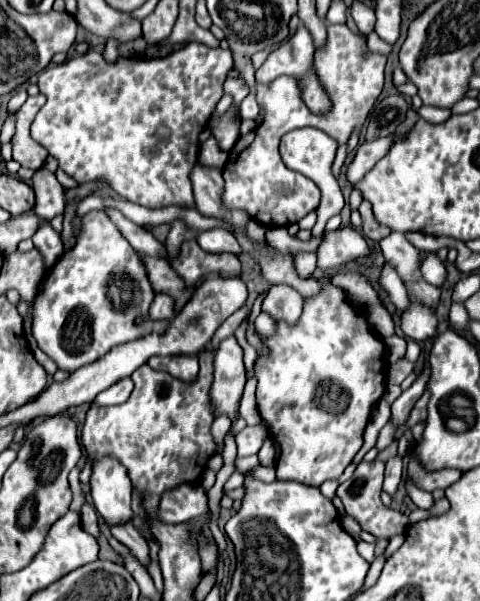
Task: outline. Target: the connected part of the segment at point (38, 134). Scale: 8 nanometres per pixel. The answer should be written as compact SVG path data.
M187 43L181 51L177 53L171 53L169 57L165 59L143 59L143 61L133 61L133 59L117 59L115 63L105 63L101 53L97 51L89 51L85 55L77 55L77 57L71 57L69 61L61 63L61 65L49 65L45 71L41 71L39 75L39 89L41 93L47 97L47 103L45 107L37 113L33 125L31 125L31 137L41 143L51 157L57 159L59 167L69 175L73 177L77 183L89 183L89 181L107 181L107 185L117 193L121 195L123 199L131 201L131 203L137 203L137 205L143 205L143 207L167 207L167 205L179 205L179 207L195 207L195 199L193 199L193 191L191 191L191 179L189 179L189 171L193 169L193 165L197 163L197 153L199 153L199 133L205 129L209 117L213 115L219 99L223 97L223 81L229 73L233 65L233 59L231 59L231 51L227 49L221 49L221 47L207 47L203 43Z

